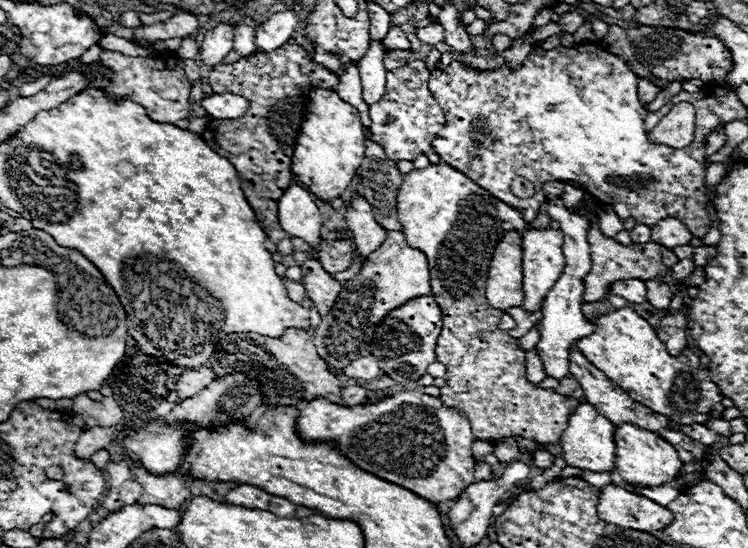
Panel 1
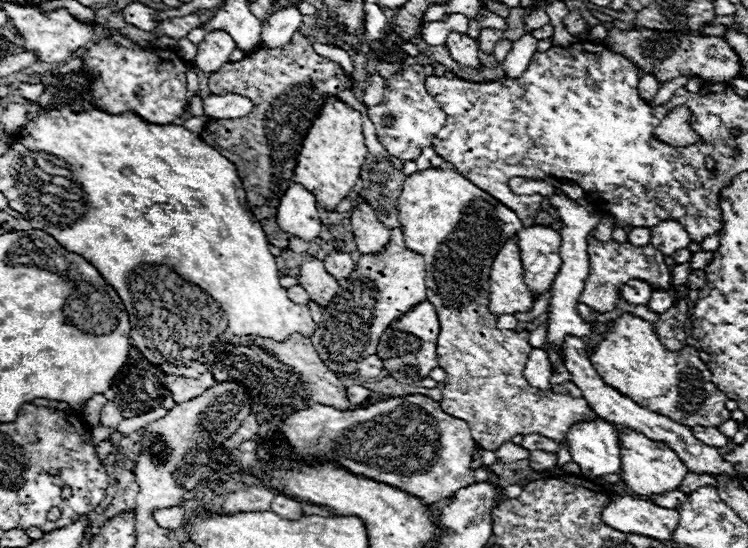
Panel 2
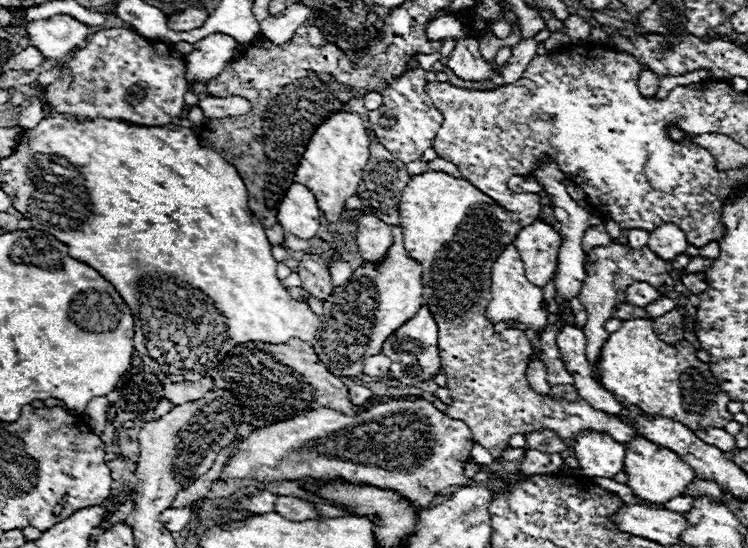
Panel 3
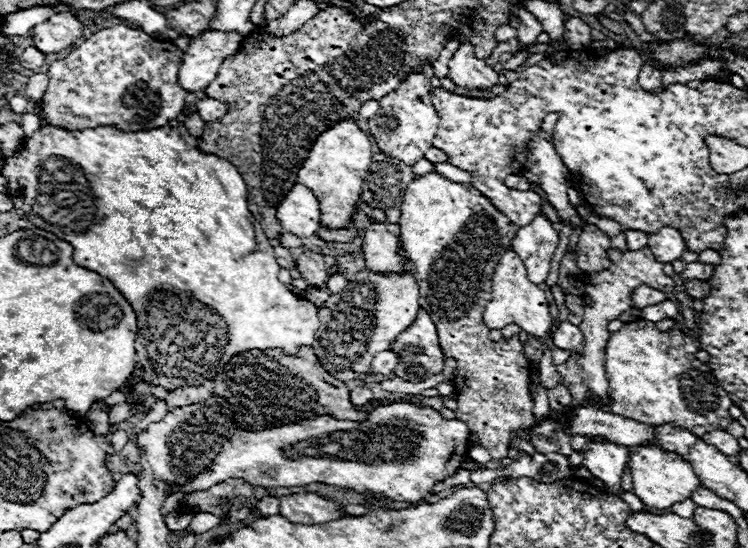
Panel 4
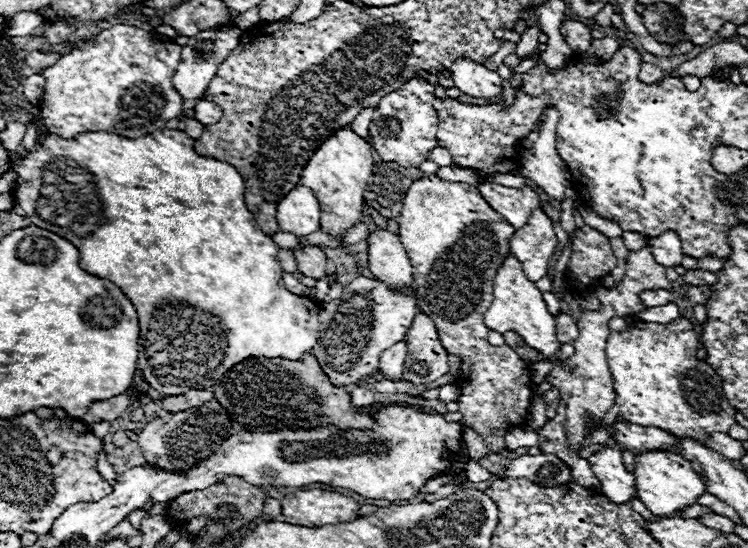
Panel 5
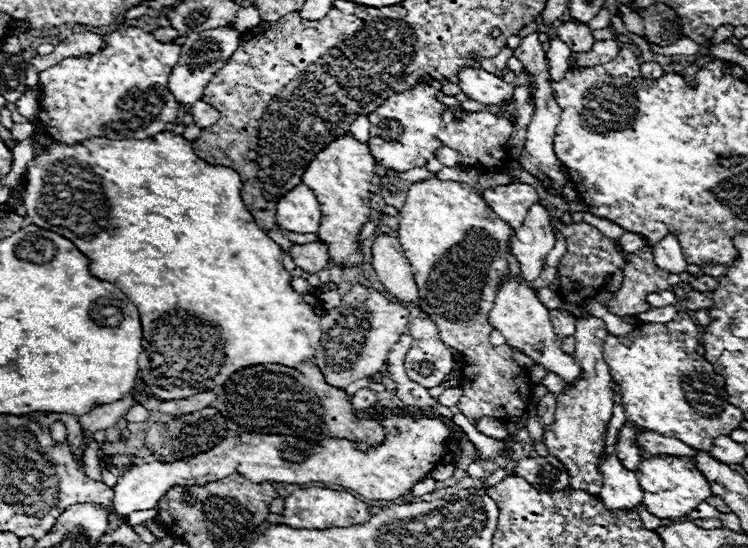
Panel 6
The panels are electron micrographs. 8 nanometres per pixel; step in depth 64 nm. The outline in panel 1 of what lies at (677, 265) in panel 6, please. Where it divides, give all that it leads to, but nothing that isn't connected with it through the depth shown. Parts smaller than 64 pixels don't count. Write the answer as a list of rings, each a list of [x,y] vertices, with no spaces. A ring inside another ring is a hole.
[[[664,218],[656,226],[652,226],[652,242],[660,242],[664,248],[676,248],[690,244],[692,234],[690,230],[676,218]]]

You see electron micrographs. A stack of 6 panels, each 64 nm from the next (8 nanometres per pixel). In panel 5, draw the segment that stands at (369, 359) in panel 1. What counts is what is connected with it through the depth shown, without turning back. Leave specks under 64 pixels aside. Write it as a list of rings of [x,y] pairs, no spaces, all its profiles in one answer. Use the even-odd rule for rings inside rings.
[[[396,342],[388,350],[384,350],[384,354],[380,354],[378,370],[388,380],[398,380],[398,378],[402,378],[404,360],[406,360],[406,346],[404,346],[404,342]]]

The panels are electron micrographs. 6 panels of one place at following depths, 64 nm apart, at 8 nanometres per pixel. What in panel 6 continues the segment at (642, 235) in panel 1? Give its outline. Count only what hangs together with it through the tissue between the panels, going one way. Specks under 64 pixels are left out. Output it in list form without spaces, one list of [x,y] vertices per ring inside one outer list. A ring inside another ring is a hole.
[[[624,232],[620,238],[618,238],[618,242],[620,242],[620,246],[624,248],[624,252],[636,252],[636,250],[640,250],[640,248],[644,248],[646,246],[646,240],[644,238],[640,238],[640,234],[632,234],[632,232]]]

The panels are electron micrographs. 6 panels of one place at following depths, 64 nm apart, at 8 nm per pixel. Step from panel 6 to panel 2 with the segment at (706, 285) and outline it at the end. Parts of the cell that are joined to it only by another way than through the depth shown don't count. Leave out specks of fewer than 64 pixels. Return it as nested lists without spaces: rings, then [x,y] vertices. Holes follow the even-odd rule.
[[[694,252],[690,258],[690,268],[692,270],[704,270],[714,258],[714,252]]]

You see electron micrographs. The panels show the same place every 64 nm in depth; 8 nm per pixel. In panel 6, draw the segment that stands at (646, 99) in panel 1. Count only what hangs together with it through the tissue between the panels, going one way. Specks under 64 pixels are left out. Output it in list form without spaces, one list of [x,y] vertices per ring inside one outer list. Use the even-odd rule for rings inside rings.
[[[646,62],[646,64],[640,66],[640,74],[642,74],[642,78],[656,80],[656,78],[660,78],[660,76],[664,74],[664,70],[662,70],[662,66],[656,64],[656,62]]]

